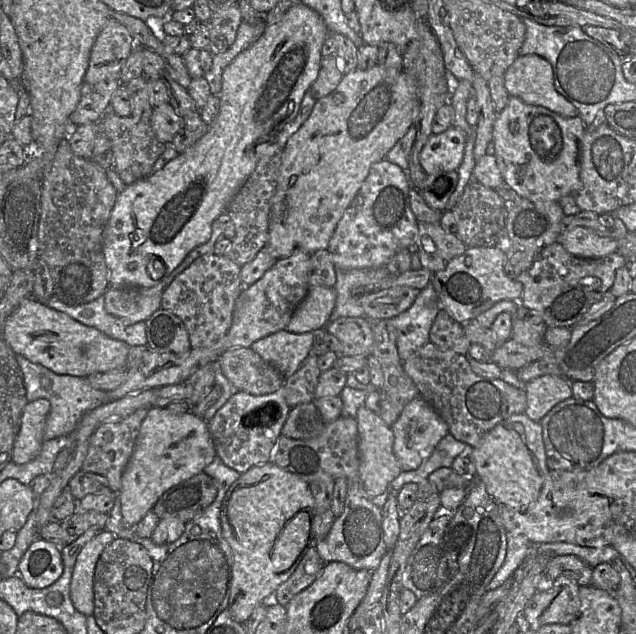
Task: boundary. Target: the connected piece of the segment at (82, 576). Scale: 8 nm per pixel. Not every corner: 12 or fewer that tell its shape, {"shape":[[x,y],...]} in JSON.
{"shape":[[102,529],[77,557],[70,597],[85,616],[94,612],[94,574],[117,538]]}

